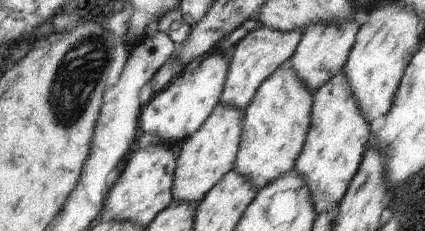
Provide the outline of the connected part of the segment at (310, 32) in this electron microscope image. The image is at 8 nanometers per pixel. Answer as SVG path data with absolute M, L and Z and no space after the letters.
M349 19L343 21L342 24L335 23L335 21L326 23L318 20L317 23L309 23L308 26L302 28L303 34L299 46L291 56L291 64L297 76L300 76L311 93L317 91L332 76L342 72L359 27L360 24L355 19Z

